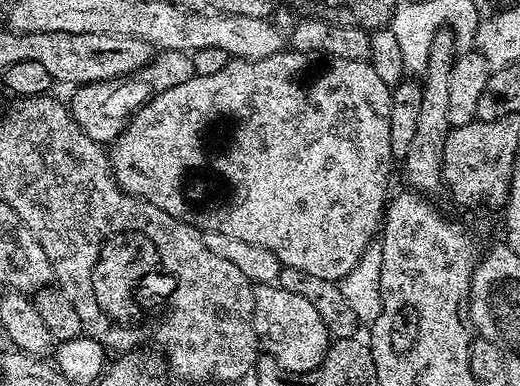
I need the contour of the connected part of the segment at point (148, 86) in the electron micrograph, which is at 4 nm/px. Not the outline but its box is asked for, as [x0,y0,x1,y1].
[71,49,193,147]

